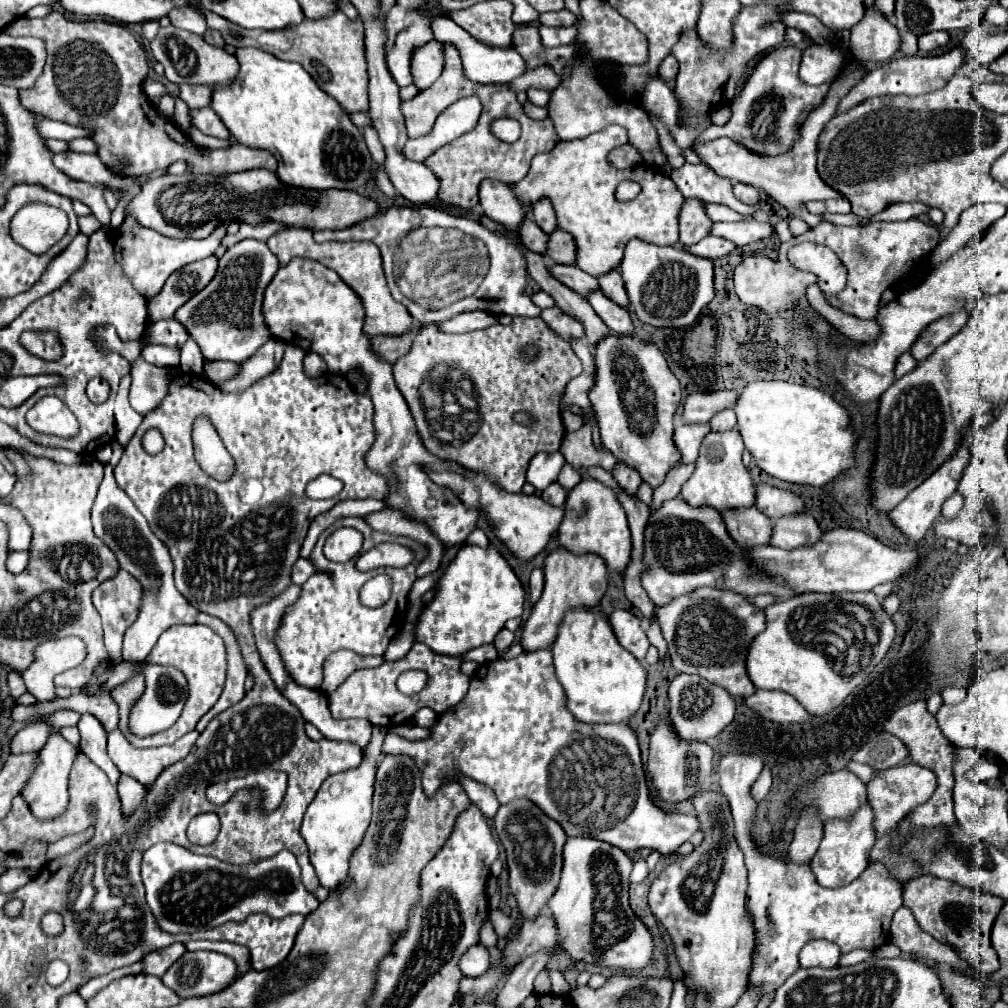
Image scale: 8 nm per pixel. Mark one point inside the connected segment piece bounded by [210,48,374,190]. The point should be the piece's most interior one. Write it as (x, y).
(273, 104)

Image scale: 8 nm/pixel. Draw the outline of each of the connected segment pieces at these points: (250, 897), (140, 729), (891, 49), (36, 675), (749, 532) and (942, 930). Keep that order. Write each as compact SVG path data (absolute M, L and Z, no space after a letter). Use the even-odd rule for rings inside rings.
M160 842L152 846L142 858L142 880L146 880L146 902L154 912L158 926L170 934L180 934L180 932L192 934L206 928L216 928L226 922L244 922L250 914L256 912L264 912L272 918L284 918L290 914L308 916L320 904L314 898L314 894L310 894L302 886L300 866L296 862L296 856L292 856L292 852L288 850L282 850L270 858L250 862L246 866L234 866L212 856L192 854L190 850L178 848L176 844Z
M120 662L114 664L110 670L110 678L106 682L106 686L118 686L124 684L126 680L132 678L132 674L140 670L144 674L144 682L146 682L146 692L144 696L134 704L132 708L132 722L130 722L130 730L138 736L148 736L148 734L156 734L162 732L166 728L170 728L178 716L182 714L184 702L188 698L188 680L186 676L170 666L158 666L158 664L142 664L142 662Z
M872 6L866 10L864 20L852 28L850 48L864 62L886 62L898 52L900 34L896 26Z
M60 638L40 644L36 650L36 660L24 672L20 672L26 688L40 702L56 697L54 676L68 670L68 666L78 666L86 658L86 644L80 638Z
M746 508L744 512L728 512L728 516L724 516L724 524L736 544L742 546L770 544L774 522L756 508Z
M932 876L910 880L904 886L904 906L912 910L920 928L932 934L938 942L950 944L962 960L966 960L974 970L980 970L984 974L994 974L1000 968L996 950L990 944L990 930L1002 904L1004 900L998 896L978 896L974 894L974 890L958 888L958 884Z

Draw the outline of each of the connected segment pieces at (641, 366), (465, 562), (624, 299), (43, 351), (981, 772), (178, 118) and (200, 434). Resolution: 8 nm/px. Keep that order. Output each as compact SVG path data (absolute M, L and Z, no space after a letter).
M636 336L604 340L600 348L594 348L594 358L598 372L590 400L596 408L602 444L620 458L620 462L638 470L644 482L658 488L682 458L672 438L674 414L682 400L680 382L668 370L662 352Z
M464 546L458 550L458 556L450 562L444 576L440 578L440 584L436 586L438 594L434 602L430 602L416 626L416 640L426 644L428 648L446 654L446 656L458 656L460 652L468 652L476 646L488 644L496 638L496 634L504 628L506 620L522 616L522 604L524 604L524 588L520 580L516 578L510 564L502 558L502 554L496 547L481 548L480 546Z
M610 272L608 276L602 276L600 278L600 288L602 288L606 298L610 298L612 302L616 302L618 306L628 310L630 300L628 300L628 294L624 292L624 282L622 282L622 276L618 272Z
M28 330L20 336L20 344L36 358L40 360L60 360L64 350L60 344L60 338L56 332L36 332L36 330Z
M978 758L976 766L966 772L966 778L972 782L978 782L978 784L986 782L988 778L998 778L998 776L1000 776L1000 768L994 762L988 762L984 758Z
M174 96L174 100L176 100L176 112L174 112L174 116L172 116L172 122L174 122L182 132L188 132L190 126L192 126L190 114L188 114L190 108L188 108L178 96Z
M204 417L197 418L192 433L194 455L198 464L216 480L230 480L234 472L234 460L224 444L220 444L216 432L212 432L211 422Z

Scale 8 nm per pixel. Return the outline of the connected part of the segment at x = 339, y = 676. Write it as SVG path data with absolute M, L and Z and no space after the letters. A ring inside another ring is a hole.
M334 652L324 664L322 690L332 694L352 672L360 668L376 668L384 662L384 656L360 656L356 652Z

